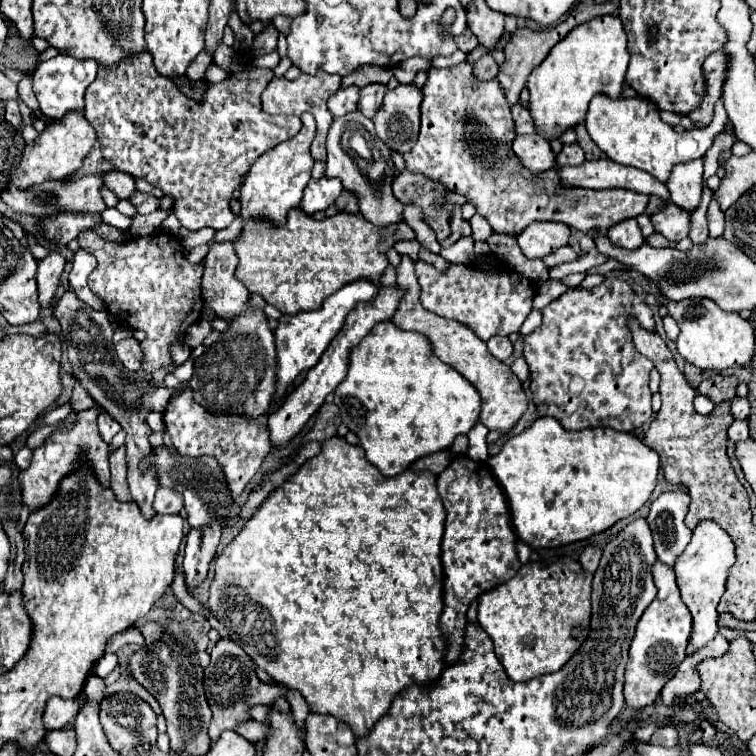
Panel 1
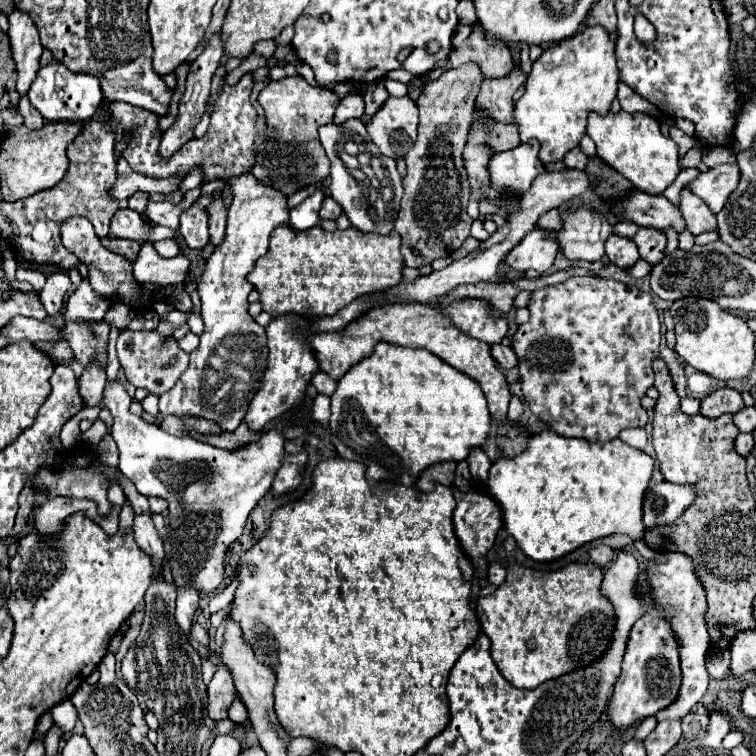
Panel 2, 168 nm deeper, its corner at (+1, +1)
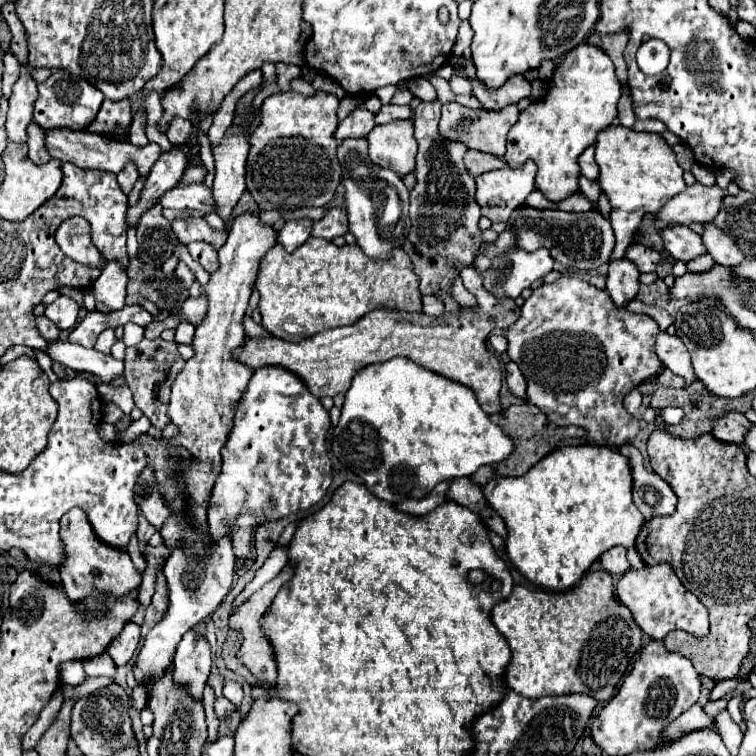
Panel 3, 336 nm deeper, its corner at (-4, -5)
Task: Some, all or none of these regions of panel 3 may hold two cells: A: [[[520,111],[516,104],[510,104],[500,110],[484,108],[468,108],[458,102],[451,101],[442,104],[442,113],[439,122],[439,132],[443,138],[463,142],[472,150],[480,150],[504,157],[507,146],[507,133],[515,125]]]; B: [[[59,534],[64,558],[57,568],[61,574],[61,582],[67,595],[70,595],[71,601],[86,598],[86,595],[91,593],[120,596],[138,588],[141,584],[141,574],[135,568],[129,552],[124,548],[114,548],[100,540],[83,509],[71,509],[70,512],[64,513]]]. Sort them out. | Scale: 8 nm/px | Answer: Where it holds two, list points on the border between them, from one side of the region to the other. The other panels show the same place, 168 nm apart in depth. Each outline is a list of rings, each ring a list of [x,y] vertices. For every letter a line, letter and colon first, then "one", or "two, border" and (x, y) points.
A: one
B: one

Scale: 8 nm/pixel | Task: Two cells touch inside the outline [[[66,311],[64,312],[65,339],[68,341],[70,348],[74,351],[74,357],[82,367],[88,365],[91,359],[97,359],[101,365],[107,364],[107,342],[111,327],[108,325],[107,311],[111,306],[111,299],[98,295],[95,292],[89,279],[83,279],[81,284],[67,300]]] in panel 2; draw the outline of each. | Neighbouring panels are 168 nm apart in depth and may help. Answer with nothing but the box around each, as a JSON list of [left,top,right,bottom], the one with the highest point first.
[[64,278,111,325],[65,320,110,367]]

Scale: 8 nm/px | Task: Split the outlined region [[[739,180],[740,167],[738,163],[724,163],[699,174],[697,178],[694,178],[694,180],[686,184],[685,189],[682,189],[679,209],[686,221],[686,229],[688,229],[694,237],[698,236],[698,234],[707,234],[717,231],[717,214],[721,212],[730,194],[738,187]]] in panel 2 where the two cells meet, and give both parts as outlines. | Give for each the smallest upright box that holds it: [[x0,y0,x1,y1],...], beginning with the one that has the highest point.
[[685,163,740,214],[680,189,717,235]]

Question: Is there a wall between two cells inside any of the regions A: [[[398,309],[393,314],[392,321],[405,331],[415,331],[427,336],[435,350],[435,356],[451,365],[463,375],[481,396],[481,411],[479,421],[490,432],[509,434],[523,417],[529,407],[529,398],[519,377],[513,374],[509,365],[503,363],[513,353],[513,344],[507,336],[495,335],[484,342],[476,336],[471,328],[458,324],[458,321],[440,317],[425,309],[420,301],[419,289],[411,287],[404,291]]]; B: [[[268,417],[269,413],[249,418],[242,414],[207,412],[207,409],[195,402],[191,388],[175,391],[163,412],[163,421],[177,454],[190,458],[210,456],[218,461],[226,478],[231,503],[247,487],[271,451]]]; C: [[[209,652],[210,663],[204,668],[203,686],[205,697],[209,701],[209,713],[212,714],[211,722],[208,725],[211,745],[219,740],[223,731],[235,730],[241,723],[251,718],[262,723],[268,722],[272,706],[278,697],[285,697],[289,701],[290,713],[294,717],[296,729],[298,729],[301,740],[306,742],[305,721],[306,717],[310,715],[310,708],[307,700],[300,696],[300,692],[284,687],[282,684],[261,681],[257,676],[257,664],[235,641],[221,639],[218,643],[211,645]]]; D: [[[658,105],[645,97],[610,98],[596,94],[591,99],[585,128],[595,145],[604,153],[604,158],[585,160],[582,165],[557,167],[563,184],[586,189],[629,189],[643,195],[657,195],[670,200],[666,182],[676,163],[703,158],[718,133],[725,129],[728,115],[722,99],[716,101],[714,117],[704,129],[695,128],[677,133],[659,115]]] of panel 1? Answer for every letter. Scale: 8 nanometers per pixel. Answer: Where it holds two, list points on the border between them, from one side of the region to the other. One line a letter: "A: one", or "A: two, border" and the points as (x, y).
A: two, border (486, 342), (486, 348), (502, 362)
B: one
C: two, border (271, 706), (256, 704), (249, 711), (252, 717)
D: two, border (605, 157), (611, 158), (623, 165), (642, 169), (665, 184)

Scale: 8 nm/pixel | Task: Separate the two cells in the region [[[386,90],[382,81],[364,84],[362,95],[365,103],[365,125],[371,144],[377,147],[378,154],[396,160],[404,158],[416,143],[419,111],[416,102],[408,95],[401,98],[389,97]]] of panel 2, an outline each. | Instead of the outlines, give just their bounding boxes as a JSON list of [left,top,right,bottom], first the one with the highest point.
[[363,81,389,120],[366,95,419,158]]

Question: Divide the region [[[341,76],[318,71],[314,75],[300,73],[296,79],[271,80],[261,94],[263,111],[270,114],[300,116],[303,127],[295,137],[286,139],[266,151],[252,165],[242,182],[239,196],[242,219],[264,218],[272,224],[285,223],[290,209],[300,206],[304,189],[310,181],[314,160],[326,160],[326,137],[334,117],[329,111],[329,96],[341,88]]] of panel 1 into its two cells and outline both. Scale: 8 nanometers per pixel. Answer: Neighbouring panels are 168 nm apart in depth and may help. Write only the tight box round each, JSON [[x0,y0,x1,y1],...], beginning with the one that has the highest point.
[[261,71,341,160],[239,113,316,224]]

